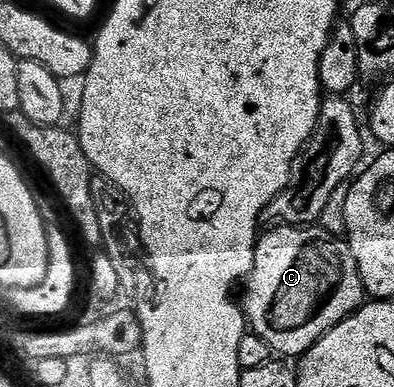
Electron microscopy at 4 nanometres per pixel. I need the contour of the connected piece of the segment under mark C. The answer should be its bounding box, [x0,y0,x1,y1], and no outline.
[241,226,365,357]

